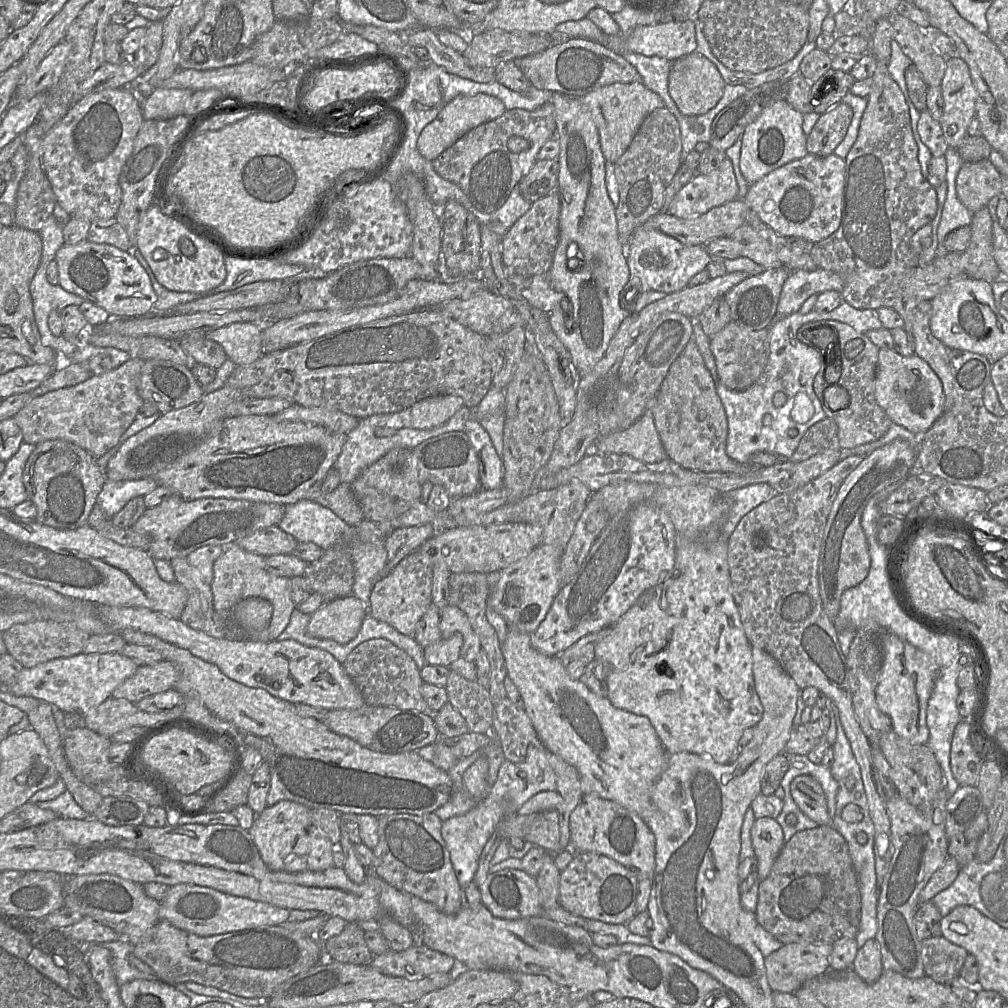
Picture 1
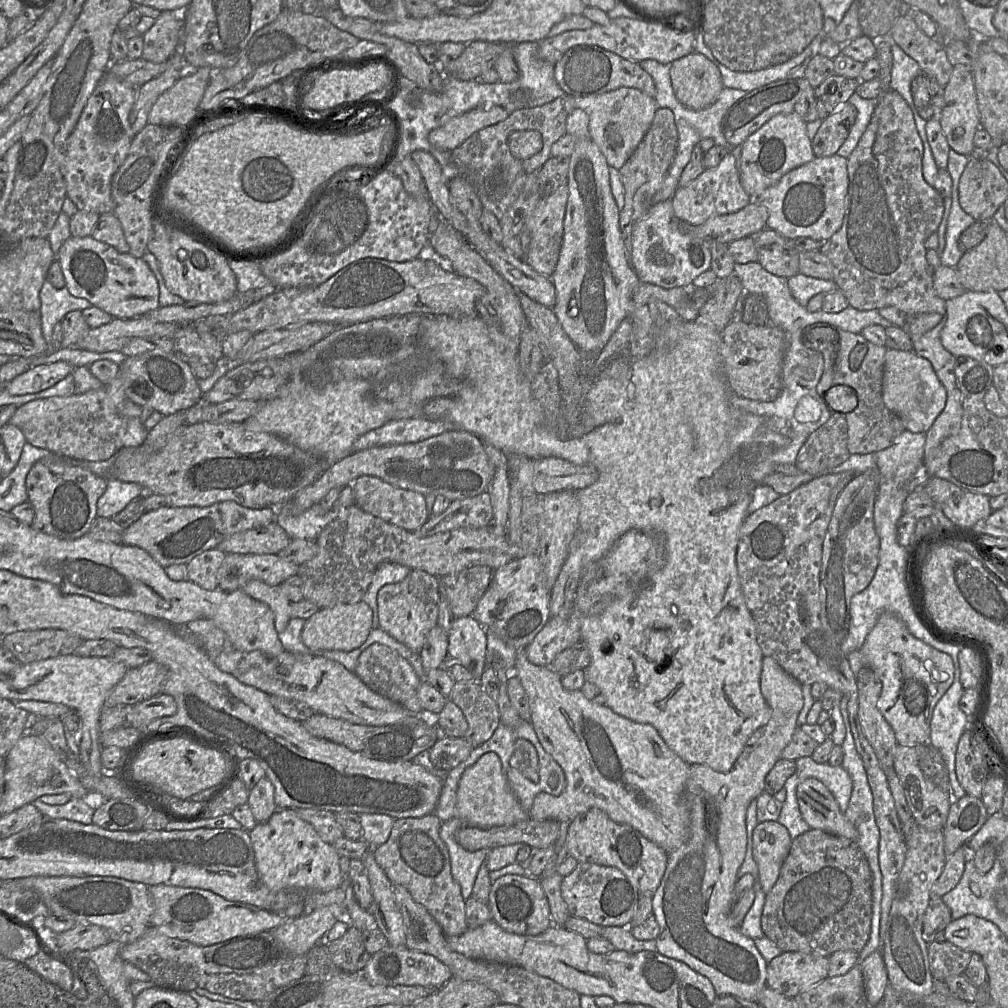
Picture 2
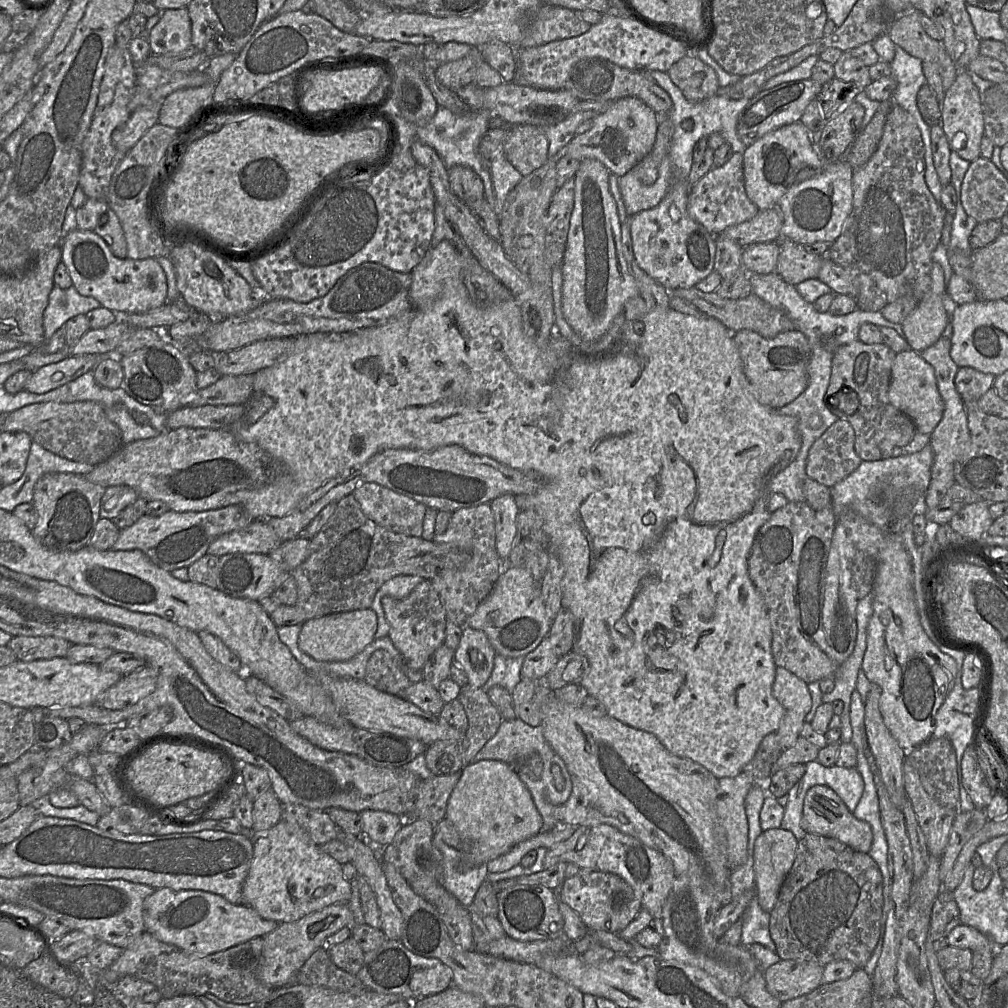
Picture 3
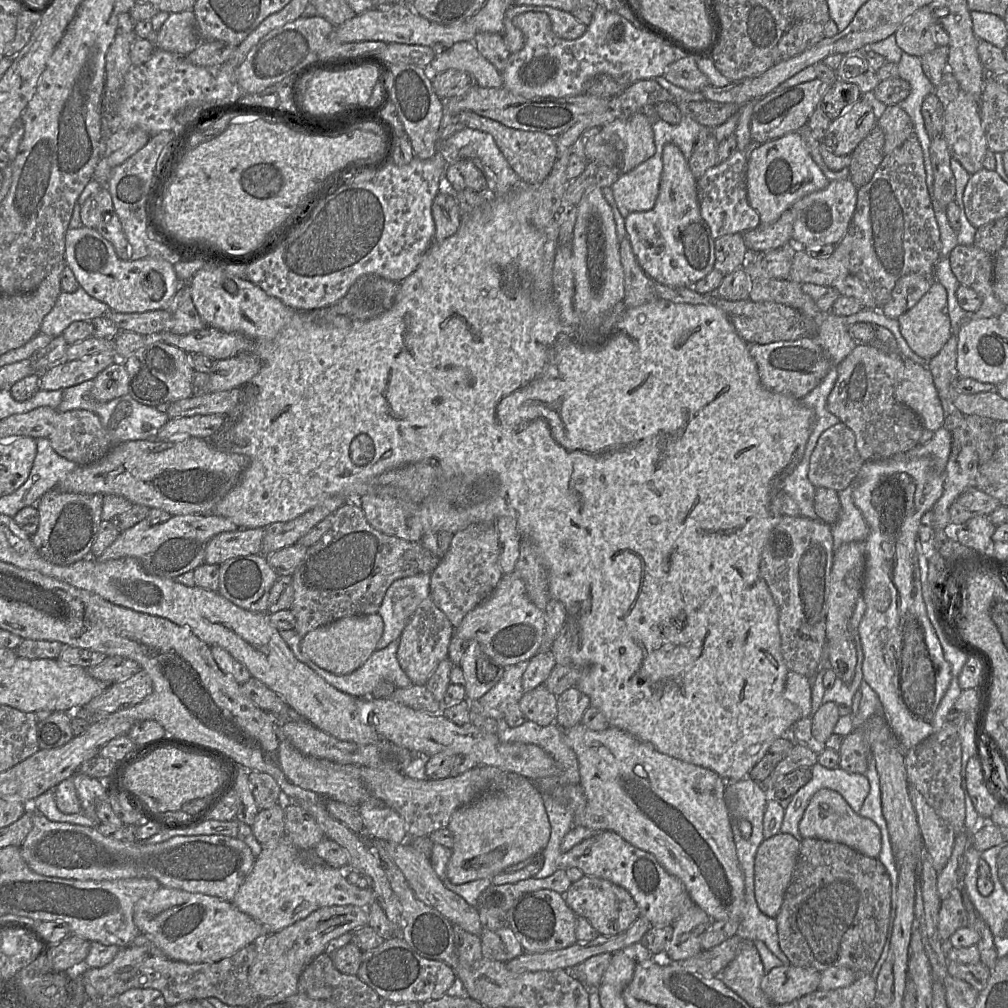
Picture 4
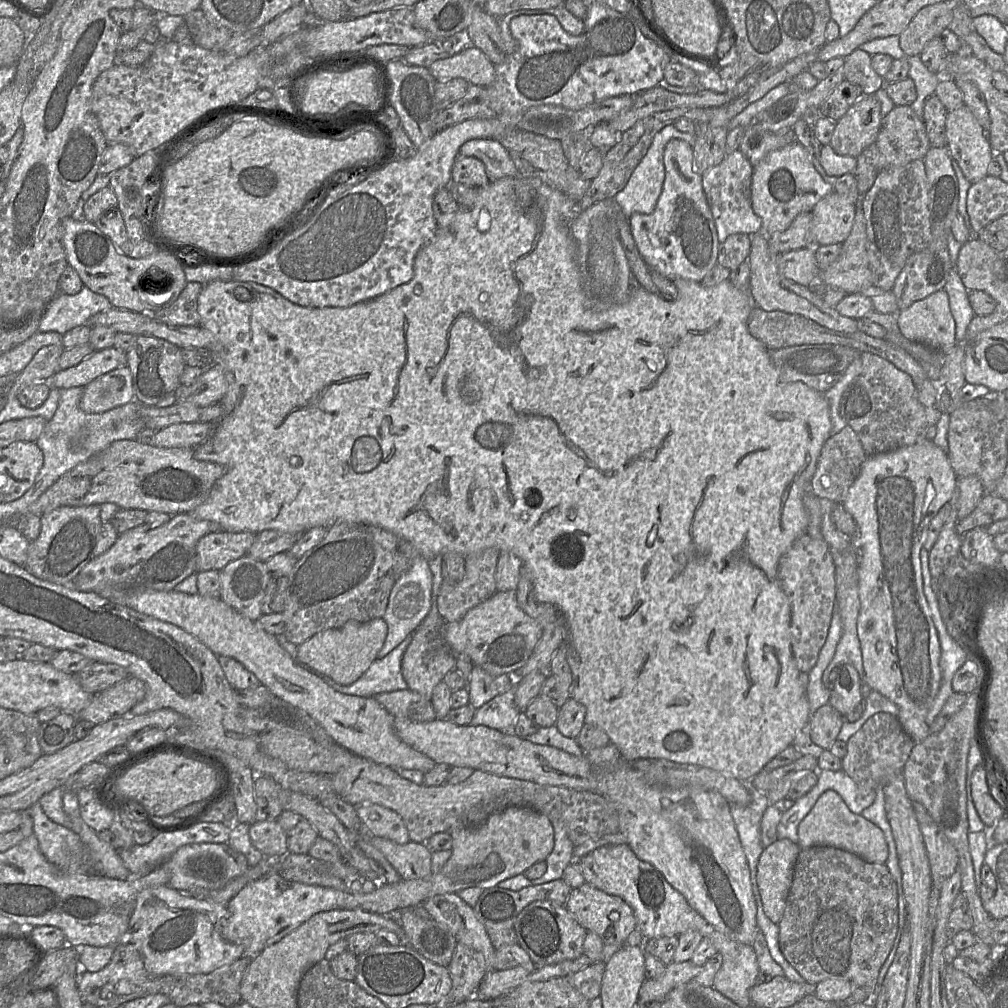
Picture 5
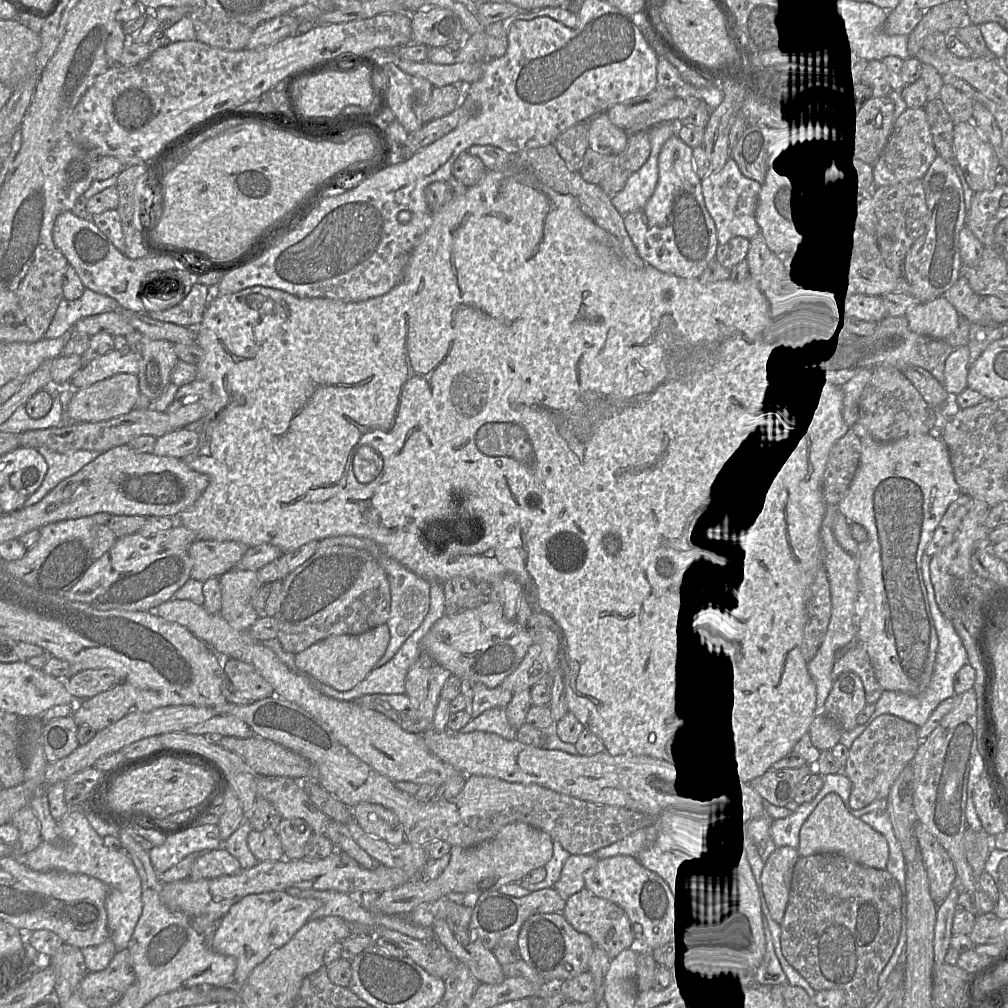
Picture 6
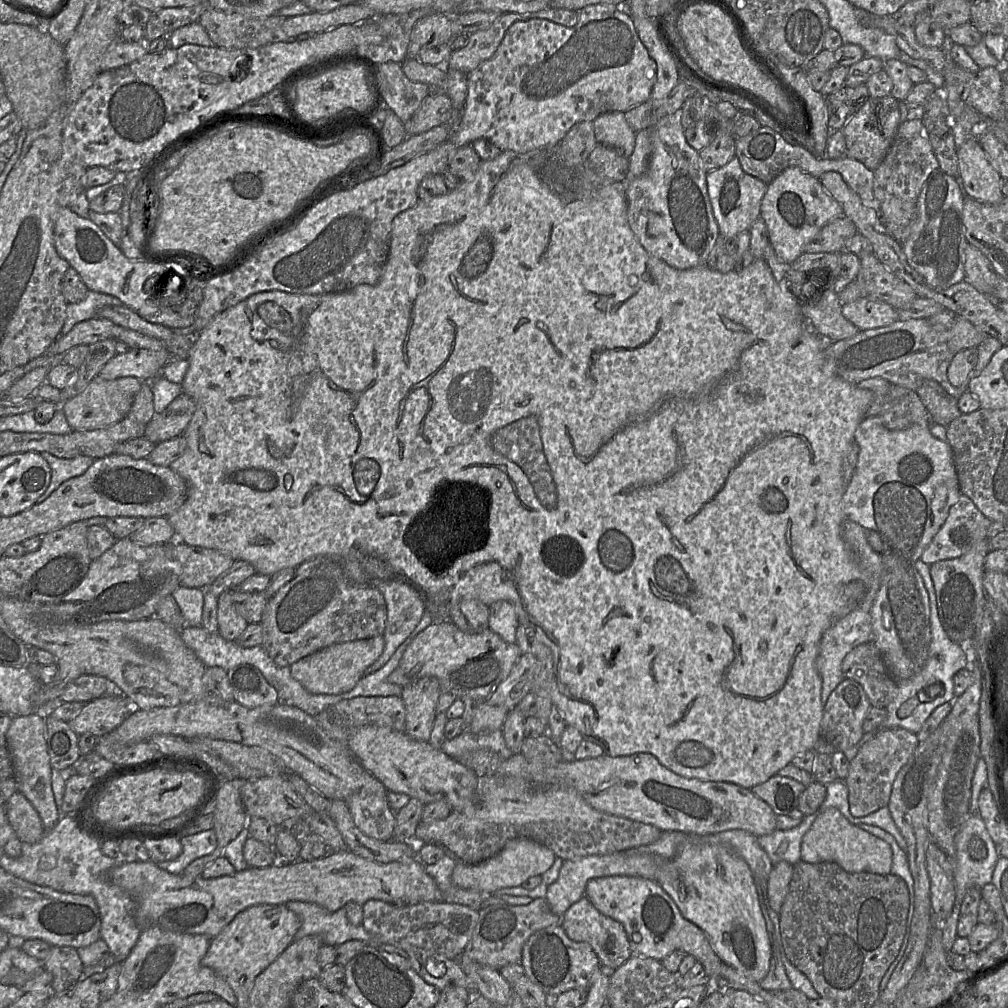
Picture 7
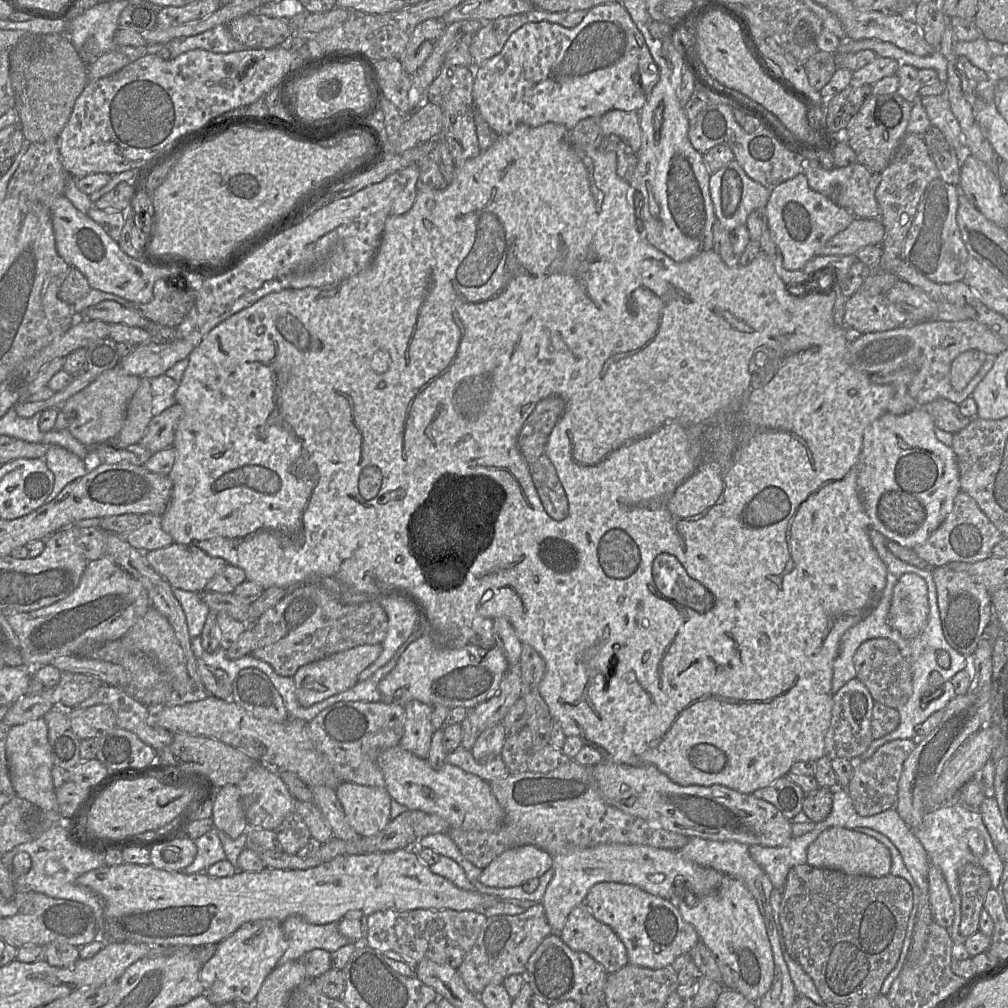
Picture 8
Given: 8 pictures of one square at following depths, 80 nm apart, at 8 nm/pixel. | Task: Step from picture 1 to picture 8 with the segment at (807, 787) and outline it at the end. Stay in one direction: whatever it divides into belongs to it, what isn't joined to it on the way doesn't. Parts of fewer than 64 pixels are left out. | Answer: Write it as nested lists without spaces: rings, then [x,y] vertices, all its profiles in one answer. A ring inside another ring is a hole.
[[[830,827],[822,831],[807,849],[807,864],[838,870],[850,876],[881,878],[890,874],[891,855],[885,845],[854,829]]]

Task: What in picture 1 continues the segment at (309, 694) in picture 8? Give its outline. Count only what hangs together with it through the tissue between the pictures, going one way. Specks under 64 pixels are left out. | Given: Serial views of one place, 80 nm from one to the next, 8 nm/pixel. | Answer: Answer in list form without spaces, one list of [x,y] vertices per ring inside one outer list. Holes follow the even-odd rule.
[[[350,595],[332,600],[313,613],[307,631],[315,638],[346,644],[358,634],[367,615],[368,608]]]

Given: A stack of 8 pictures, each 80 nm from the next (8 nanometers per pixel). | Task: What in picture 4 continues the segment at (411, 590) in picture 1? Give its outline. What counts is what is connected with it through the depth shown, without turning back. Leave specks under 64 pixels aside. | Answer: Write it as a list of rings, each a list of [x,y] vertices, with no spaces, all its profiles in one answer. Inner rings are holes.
[[[430,596],[424,599],[398,639],[397,659],[413,685],[426,685],[439,663],[448,658],[452,635],[453,627],[446,615],[434,604]]]

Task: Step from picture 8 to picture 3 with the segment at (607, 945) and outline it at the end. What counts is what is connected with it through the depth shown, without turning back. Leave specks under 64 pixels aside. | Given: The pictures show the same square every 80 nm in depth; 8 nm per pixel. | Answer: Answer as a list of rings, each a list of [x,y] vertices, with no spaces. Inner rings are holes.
[[[581,868],[575,876],[564,880],[558,889],[558,899],[578,914],[588,930],[602,930],[611,933],[619,933],[625,929],[642,909],[641,902],[636,898],[634,890],[622,878],[612,873],[588,868]]]

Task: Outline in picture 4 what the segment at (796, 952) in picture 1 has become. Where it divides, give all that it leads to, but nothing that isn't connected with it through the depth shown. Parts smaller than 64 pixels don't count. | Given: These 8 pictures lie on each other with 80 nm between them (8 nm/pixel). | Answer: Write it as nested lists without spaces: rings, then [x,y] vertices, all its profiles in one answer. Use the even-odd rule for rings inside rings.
[[[791,964],[781,965],[764,975],[761,989],[773,1005],[783,1005],[816,991],[820,979],[821,973],[814,969],[797,967]]]

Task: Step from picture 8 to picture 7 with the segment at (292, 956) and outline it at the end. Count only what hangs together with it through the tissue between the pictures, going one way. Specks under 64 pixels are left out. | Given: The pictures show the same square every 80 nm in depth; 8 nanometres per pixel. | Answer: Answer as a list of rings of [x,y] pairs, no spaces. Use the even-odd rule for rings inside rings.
[[[290,901],[286,906],[301,920],[294,939],[314,935],[318,936],[324,945],[334,947],[350,940],[367,943],[370,940],[370,935],[363,925],[354,926],[349,923],[345,907],[331,912],[316,903],[303,901]]]

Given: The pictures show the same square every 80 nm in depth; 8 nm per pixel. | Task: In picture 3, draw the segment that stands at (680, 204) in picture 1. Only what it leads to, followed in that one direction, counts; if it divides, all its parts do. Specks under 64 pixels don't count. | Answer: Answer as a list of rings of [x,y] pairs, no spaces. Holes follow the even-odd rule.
[[[734,152],[726,163],[711,168],[691,185],[687,210],[691,218],[702,224],[714,238],[726,228],[752,219],[759,209],[748,198],[745,190],[743,154]]]

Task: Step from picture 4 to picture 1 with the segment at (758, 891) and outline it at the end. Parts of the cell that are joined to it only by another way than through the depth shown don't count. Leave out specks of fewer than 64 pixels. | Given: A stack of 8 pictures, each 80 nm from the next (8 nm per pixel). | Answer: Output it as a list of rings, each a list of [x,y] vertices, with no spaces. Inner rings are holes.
[[[758,818],[751,828],[751,843],[757,859],[759,880],[764,880],[785,844],[783,830],[773,818]]]

